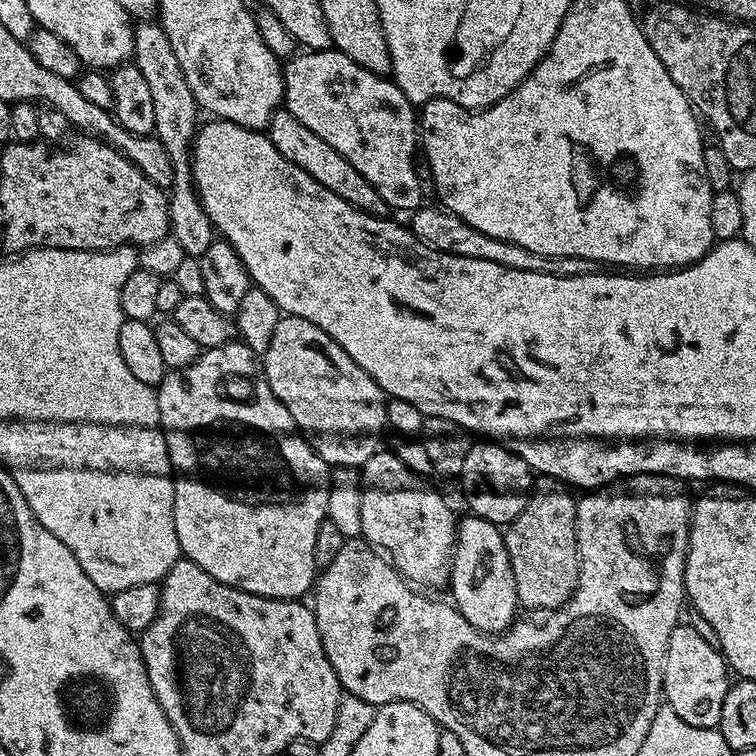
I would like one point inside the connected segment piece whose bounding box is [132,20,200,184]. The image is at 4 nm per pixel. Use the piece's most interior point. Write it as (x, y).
(176, 111)

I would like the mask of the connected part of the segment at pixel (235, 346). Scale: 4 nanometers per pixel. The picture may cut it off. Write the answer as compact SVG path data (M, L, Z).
M239 342L226 343L217 348L206 348L200 357L190 366L174 368L164 374L164 380L156 388L160 427L164 429L168 457L172 463L172 472L176 481L174 494L174 530L178 534L178 546L183 559L194 562L218 582L231 588L241 588L255 596L269 596L275 600L300 600L309 595L318 569L314 562L314 540L319 524L328 515L328 485L330 483L330 465L324 461L307 440L298 431L290 410L270 390L270 382L264 373L261 357Z

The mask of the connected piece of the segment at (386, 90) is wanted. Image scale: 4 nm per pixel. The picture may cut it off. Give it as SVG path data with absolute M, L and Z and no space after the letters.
M335 50L301 51L283 65L282 71L287 112L302 126L310 126L322 142L330 142L378 190L389 209L401 208L411 214L421 207L424 192L416 173L418 112L395 80L374 74Z

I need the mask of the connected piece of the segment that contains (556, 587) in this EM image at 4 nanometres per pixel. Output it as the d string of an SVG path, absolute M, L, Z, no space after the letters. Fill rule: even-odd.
M540 478L535 481L534 487L529 495L526 506L518 514L518 518L514 518L512 523L507 525L504 532L504 545L506 546L506 554L510 554L510 566L514 570L514 586L516 587L516 599L519 607L524 608L548 608L544 610L555 610L563 606L565 602L572 596L572 591L576 588L576 583L580 577L580 555L576 553L576 502L577 497L571 496L569 489L565 487L561 481L551 478Z

